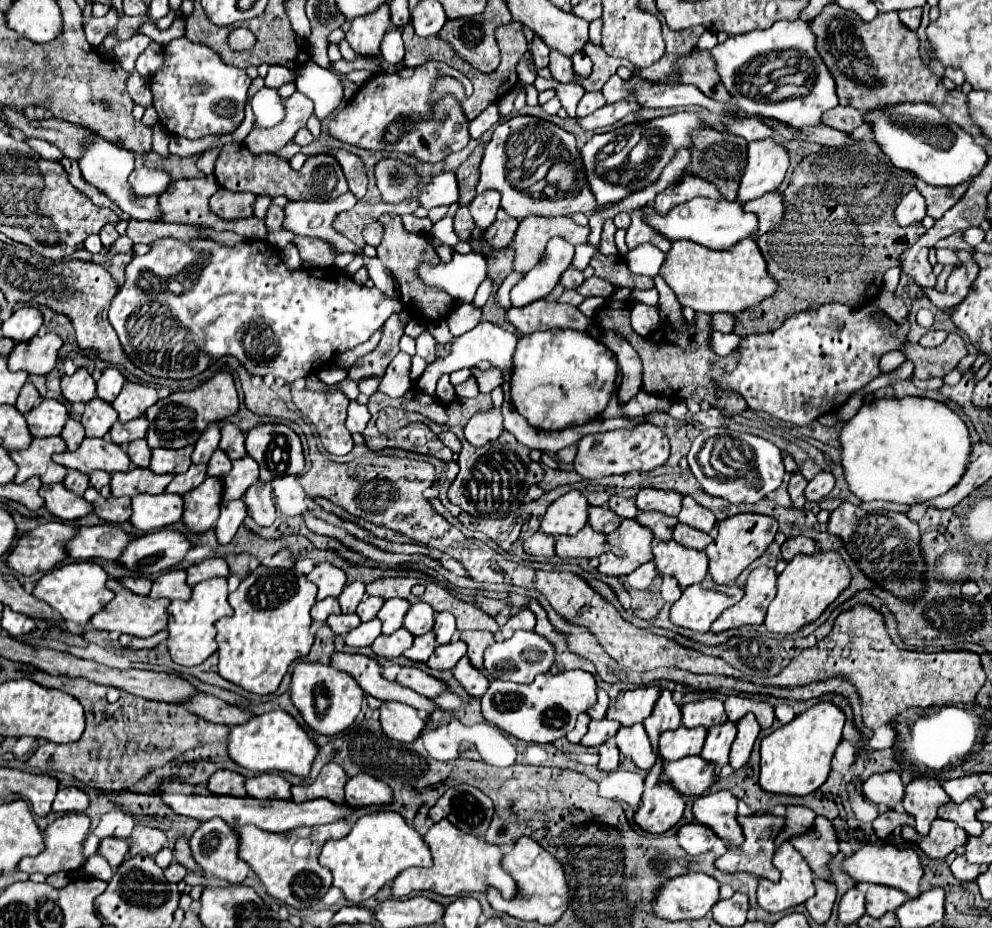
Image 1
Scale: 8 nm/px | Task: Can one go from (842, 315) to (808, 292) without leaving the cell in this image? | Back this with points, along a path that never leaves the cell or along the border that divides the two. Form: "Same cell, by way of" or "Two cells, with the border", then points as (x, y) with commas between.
Two cells, with the border (783, 323), (793, 313), (814, 309), (821, 305), (843, 303), (843, 305), (848, 305), (853, 309), (862, 309), (872, 305), (875, 299), (878, 298)

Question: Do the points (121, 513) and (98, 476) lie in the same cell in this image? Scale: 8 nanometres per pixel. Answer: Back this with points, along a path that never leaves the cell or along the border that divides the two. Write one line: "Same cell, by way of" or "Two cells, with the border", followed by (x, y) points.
Two cells, with the border (90, 486), (93, 489), (96, 489), (96, 492), (99, 492), (105, 499), (109, 499), (109, 497), (112, 496)

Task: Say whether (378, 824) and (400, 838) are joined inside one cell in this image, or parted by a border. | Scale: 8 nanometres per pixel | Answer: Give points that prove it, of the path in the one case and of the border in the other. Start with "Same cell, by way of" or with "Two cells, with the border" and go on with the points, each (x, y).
Same cell, by way of (391, 826)

